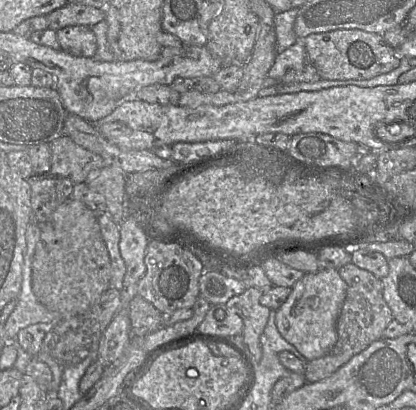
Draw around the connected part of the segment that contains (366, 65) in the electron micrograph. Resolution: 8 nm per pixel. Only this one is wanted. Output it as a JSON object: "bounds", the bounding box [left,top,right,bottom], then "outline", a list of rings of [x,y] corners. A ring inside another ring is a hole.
{"bounds":[302,29,400,80],"outline":[[[339,29],[310,34],[302,40],[307,61],[324,80],[369,80],[391,72],[400,64],[396,50],[387,44],[381,34],[360,29]]]}

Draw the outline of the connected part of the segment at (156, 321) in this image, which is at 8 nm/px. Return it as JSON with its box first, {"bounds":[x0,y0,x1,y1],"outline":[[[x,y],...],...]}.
{"bounds":[129,295,162,337],"outline":[[[140,295],[129,304],[132,337],[145,337],[162,327],[162,312]]]}

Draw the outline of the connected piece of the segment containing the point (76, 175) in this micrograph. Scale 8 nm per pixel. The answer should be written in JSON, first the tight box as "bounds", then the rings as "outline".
{"bounds":[48,135,106,184],"outline":[[[62,135],[49,143],[51,167],[48,175],[69,178],[74,184],[86,182],[106,166],[103,158]]]}

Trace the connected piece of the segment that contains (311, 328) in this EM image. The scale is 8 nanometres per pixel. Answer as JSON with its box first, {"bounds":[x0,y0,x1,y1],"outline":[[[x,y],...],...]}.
{"bounds":[275,269,347,361],"outline":[[[338,269],[305,273],[293,286],[286,301],[276,311],[275,322],[281,336],[308,361],[331,352],[337,342],[336,322],[346,298],[347,284]]]}

